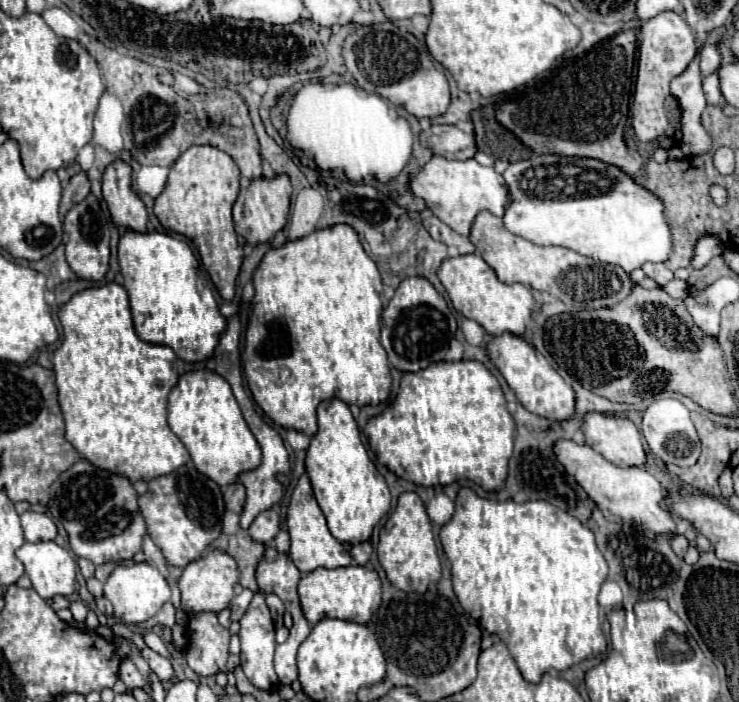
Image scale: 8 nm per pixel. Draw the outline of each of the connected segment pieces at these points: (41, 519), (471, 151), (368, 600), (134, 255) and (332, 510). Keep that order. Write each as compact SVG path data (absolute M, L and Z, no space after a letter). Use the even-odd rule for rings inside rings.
M26 511L22 517L22 529L26 541L50 541L56 537L56 525L46 513L36 513L36 511Z
M432 125L432 129L422 131L420 143L432 149L436 155L442 153L446 159L472 159L476 155L474 135L466 135L454 125ZM438 143L444 149L434 149Z
M348 565L340 569L314 569L298 583L298 595L306 619L316 625L324 617L336 617L352 623L368 623L380 607L382 585L374 569L362 565Z
M126 229L118 241L118 263L120 273L124 277L124 287L130 297L130 309L134 317L134 329L140 339L156 345L168 345L174 349L174 353L190 363L204 361L214 353L214 347L218 345L218 335L226 329L226 319L220 315L216 299L206 285L206 277L200 271L200 263L190 249L190 245L182 239L176 239L168 233L158 231L130 231Z
M332 397L318 405L318 431L306 449L306 473L310 477L316 501L326 515L328 529L338 541L368 541L374 525L390 511L390 491L384 477L368 457L360 439L360 429L350 407Z

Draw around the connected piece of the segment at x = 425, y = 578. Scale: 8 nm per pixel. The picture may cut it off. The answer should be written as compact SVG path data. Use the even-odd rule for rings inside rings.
M406 491L398 497L398 505L394 513L388 517L386 525L380 529L380 543L378 543L378 559L386 571L388 581L410 593L426 593L430 583L438 583L440 579L440 559L436 553L432 523L426 515L426 507L418 493Z

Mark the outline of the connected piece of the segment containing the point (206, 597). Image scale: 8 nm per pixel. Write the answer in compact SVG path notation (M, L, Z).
M214 549L184 567L178 579L178 587L182 591L182 611L186 611L188 615L196 615L202 611L218 613L234 597L236 585L238 585L238 565L234 557L224 553L222 549Z

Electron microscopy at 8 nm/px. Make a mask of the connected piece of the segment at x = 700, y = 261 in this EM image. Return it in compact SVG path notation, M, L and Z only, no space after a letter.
M706 235L702 237L698 243L696 243L696 251L694 251L694 259L692 259L692 267L700 269L704 267L712 257L720 255L722 253L722 245L716 237L712 235Z

